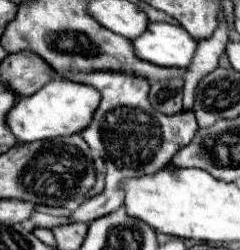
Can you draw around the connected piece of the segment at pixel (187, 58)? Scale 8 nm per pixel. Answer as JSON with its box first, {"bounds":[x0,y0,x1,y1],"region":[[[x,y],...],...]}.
{"bounds":[131,21,197,69],"region":[[[161,21],[149,23],[147,29],[137,39],[131,39],[131,43],[133,43],[135,57],[139,57],[141,61],[147,61],[159,67],[181,67],[181,69],[191,63],[195,47],[197,47],[197,41],[183,27],[161,23]]]}

